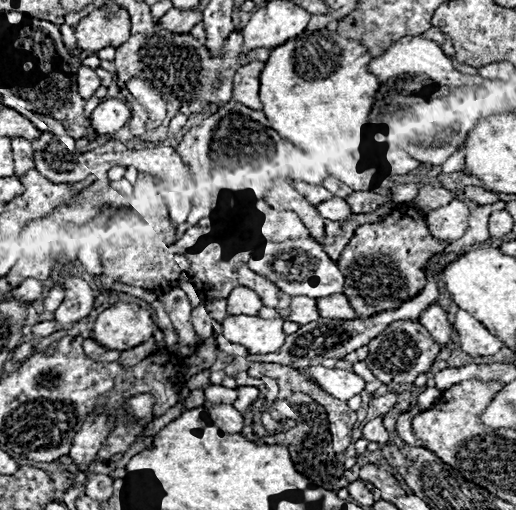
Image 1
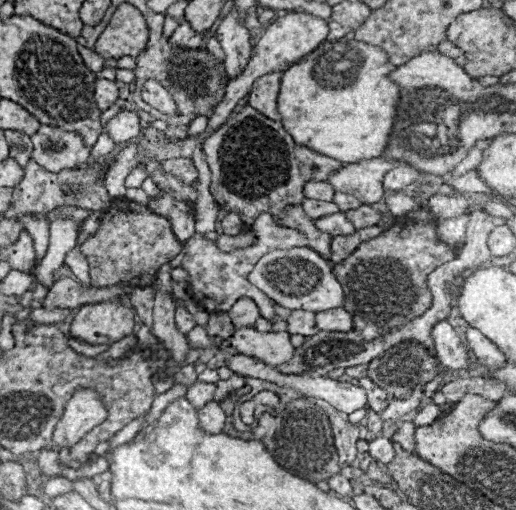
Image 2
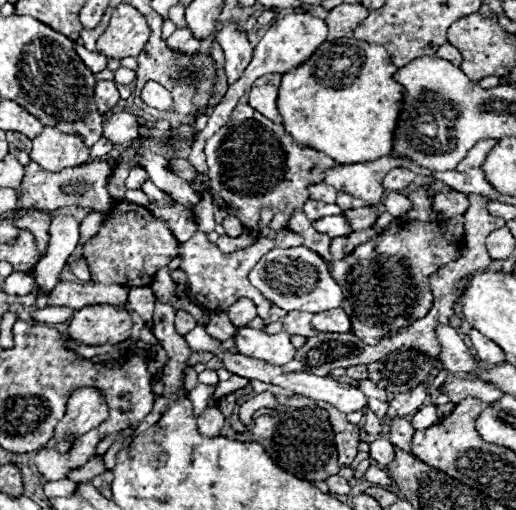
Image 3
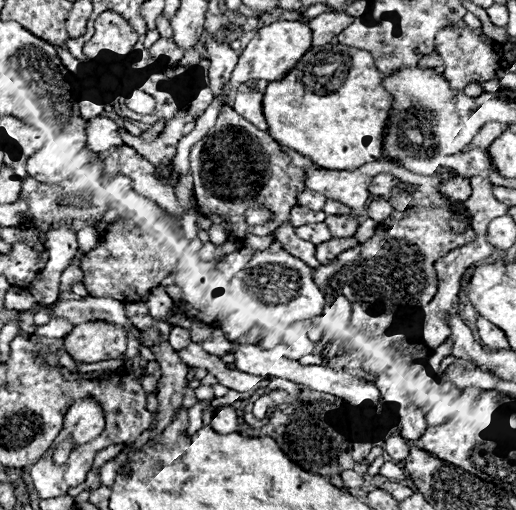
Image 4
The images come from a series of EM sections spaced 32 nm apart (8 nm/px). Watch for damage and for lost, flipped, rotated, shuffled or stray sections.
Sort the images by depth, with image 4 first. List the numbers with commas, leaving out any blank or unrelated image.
4, 3, 2, 1

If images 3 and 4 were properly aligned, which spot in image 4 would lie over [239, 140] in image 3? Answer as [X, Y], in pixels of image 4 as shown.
[224, 146]

